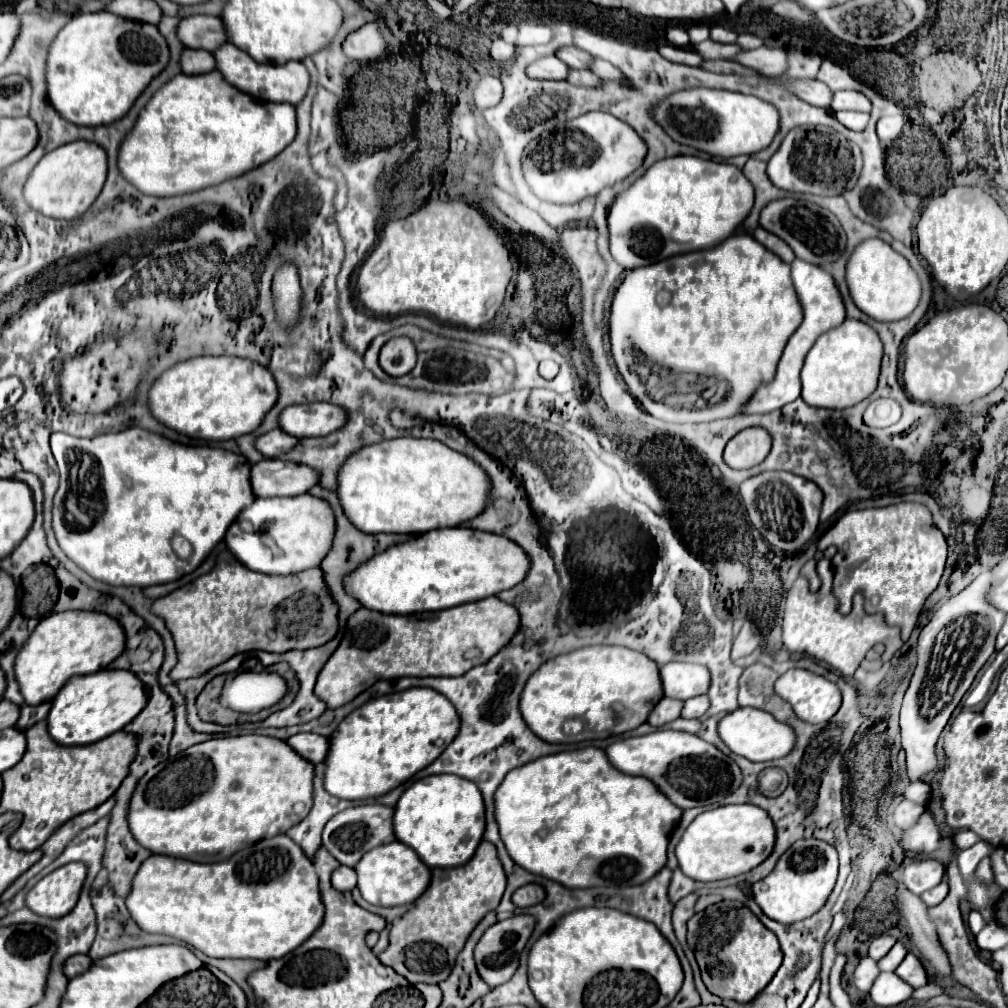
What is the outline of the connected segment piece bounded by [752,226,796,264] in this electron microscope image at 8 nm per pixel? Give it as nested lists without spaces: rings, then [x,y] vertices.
[[[756,228],[754,230],[754,234],[752,234],[760,244],[764,244],[770,252],[774,252],[776,256],[780,256],[784,262],[792,262],[796,256],[794,256],[794,252],[792,252],[792,248],[788,248],[788,244],[784,244],[784,240],[780,240],[778,236],[774,236],[772,232],[768,232],[768,230],[764,230],[764,228]]]

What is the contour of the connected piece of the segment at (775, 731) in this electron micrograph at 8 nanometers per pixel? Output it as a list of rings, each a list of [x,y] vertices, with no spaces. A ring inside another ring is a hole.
[[[736,708],[734,712],[726,714],[720,722],[718,722],[718,734],[722,738],[722,742],[738,756],[748,758],[750,762],[768,762],[768,760],[776,760],[782,758],[790,752],[790,748],[794,746],[794,732],[792,728],[788,728],[788,724],[778,722],[772,714],[758,710],[758,708]]]

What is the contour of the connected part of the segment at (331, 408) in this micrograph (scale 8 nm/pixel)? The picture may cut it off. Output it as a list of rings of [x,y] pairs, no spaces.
[[[328,402],[312,404],[292,404],[282,410],[278,416],[278,426],[290,436],[308,438],[308,436],[326,436],[346,422],[346,412],[340,406]]]

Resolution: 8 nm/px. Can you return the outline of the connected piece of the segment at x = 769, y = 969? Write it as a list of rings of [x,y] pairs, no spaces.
[[[722,900],[718,904],[708,906],[704,912],[694,914],[688,920],[688,946],[696,954],[696,962],[700,966],[706,988],[720,998],[736,1002],[752,1002],[766,988],[766,984],[772,980],[772,976],[782,964],[782,950],[776,934],[764,928],[764,924],[760,924],[760,920],[750,912],[750,908],[734,900]]]

